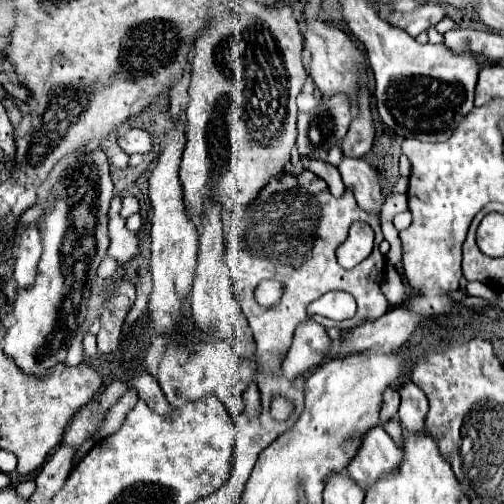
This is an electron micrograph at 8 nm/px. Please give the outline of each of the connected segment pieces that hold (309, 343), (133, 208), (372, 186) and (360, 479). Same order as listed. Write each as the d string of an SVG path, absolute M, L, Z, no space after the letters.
M313 319L303 321L293 337L291 349L281 363L281 377L285 379L297 379L305 369L311 369L317 365L317 353L329 345L329 337L325 333L325 327L315 323Z
M127 195L127 197L123 197L121 215L123 215L123 217L129 217L129 215L133 215L133 213L139 213L139 201L137 201L137 197Z
M343 157L341 163L337 165L337 169L339 169L341 177L343 177L345 187L355 189L357 203L363 209L379 213L385 197L381 195L381 187L377 183L377 175L375 175L373 167L365 159Z
M377 425L365 433L361 447L347 467L347 473L363 487L369 487L379 477L393 471L401 463L401 457L403 449L383 431L383 427Z

